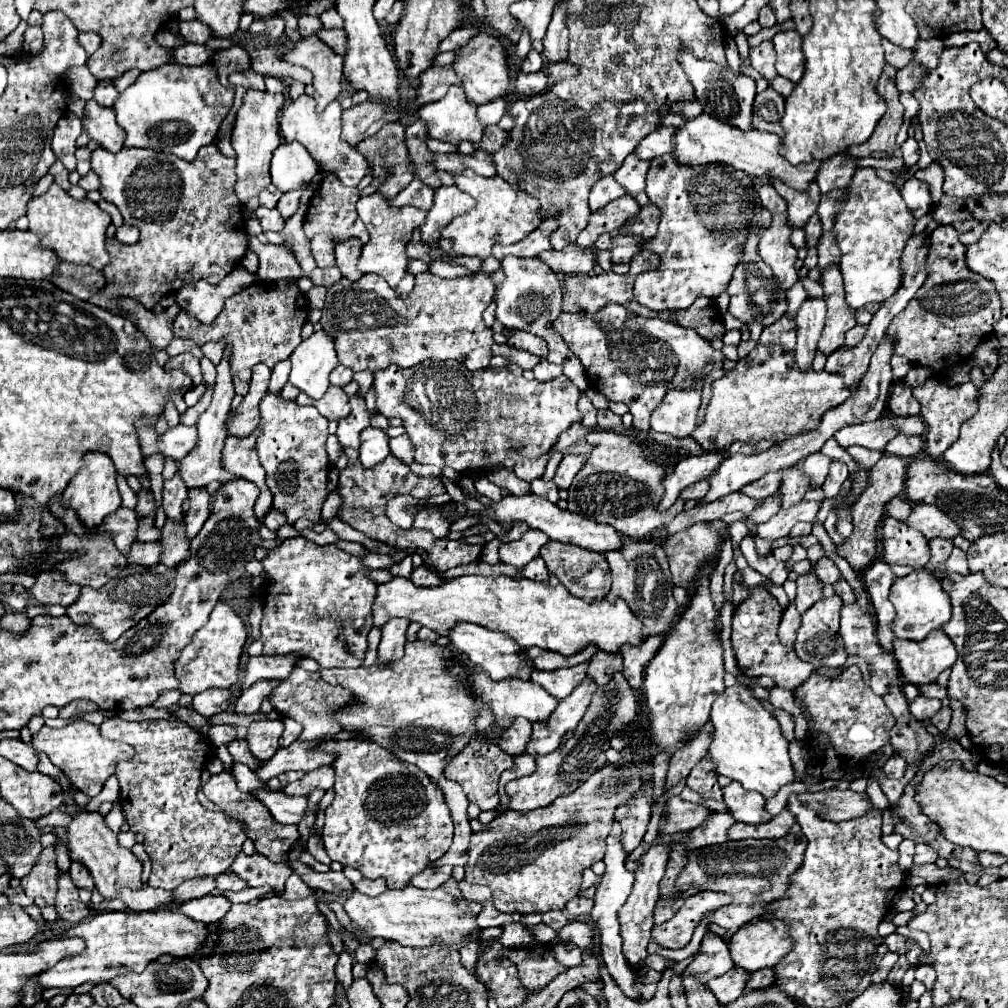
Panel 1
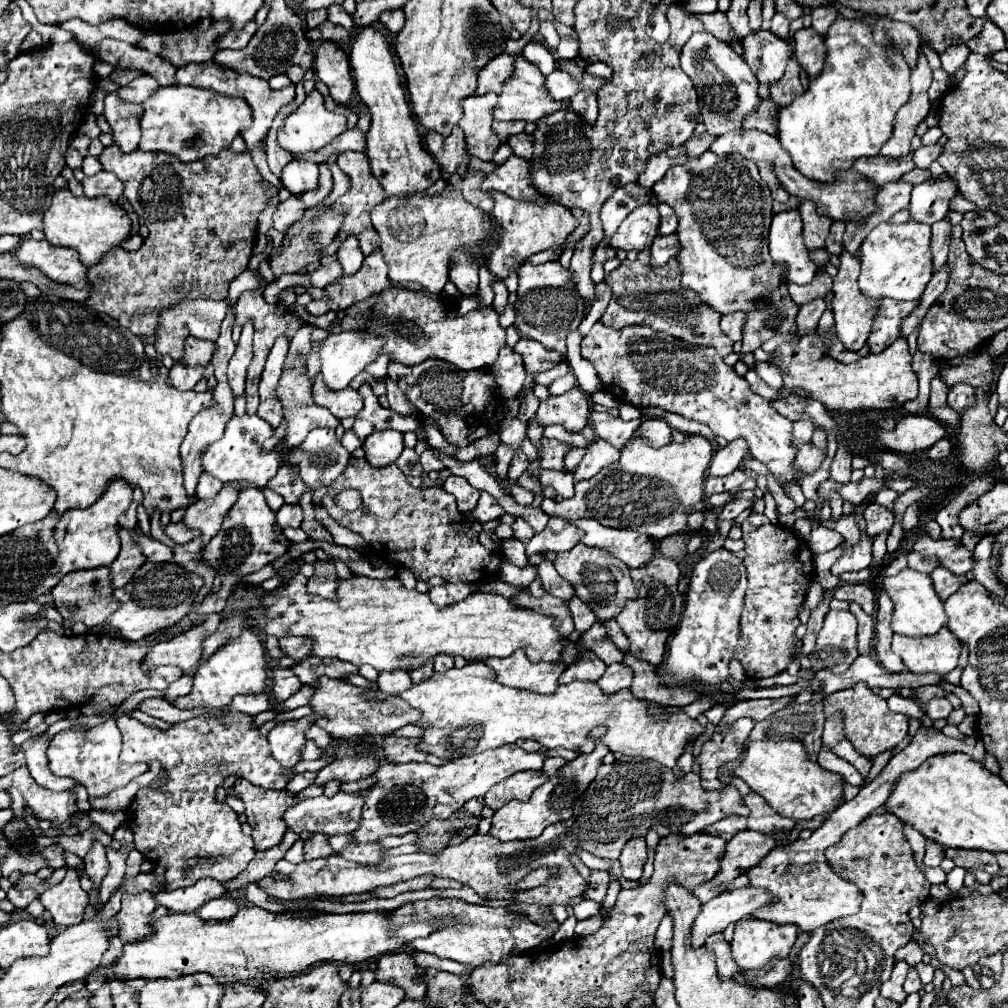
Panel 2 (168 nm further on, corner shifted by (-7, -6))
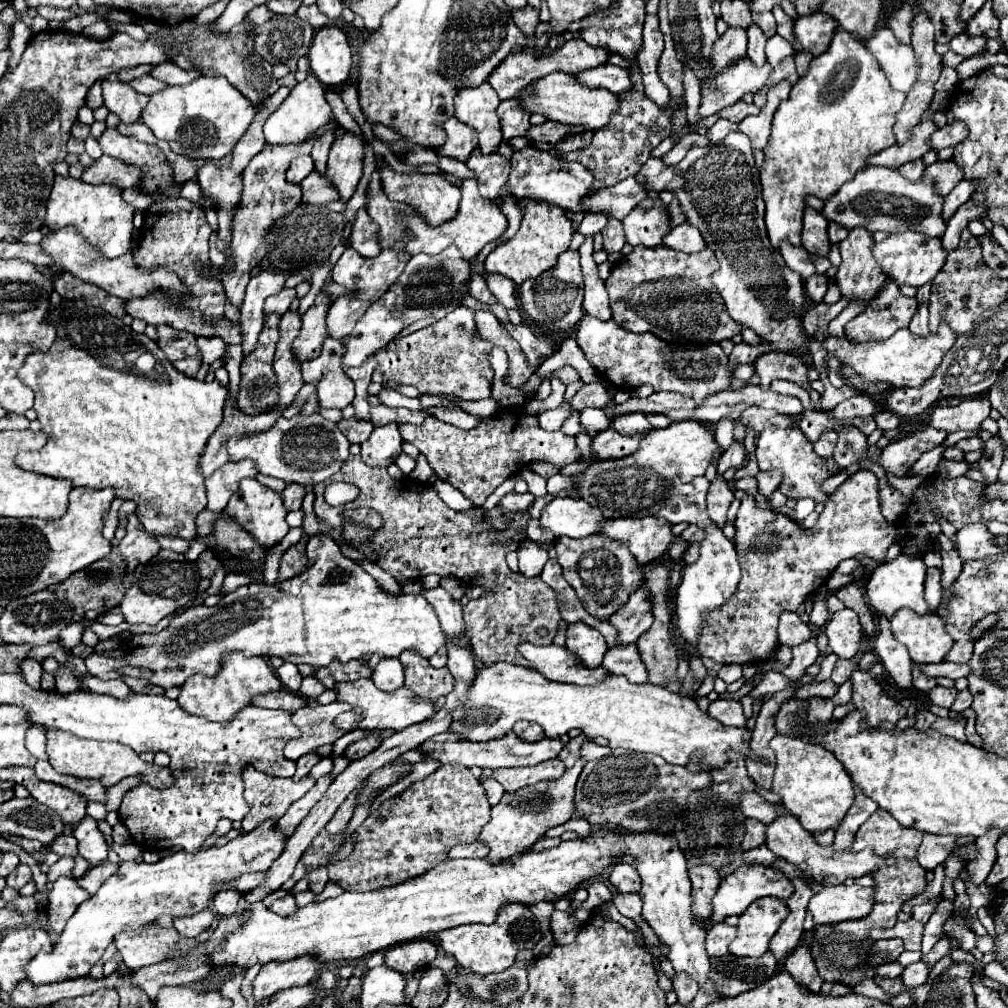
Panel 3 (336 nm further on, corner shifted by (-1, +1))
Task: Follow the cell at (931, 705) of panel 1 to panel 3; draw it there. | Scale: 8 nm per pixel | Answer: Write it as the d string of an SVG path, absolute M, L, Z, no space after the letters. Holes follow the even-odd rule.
M934 687L930 693L928 693L928 699L932 705L938 705L938 707L950 707L954 703L954 697L956 697L956 689L944 689L944 687Z

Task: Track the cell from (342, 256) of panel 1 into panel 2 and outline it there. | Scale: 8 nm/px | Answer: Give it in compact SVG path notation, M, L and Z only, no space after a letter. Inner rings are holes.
M376 250L366 256L362 268L356 274L342 277L325 287L323 292L332 298L332 302L340 304L342 310L346 310L356 302L366 300L368 296L380 294L388 286L390 280L386 278L386 262L382 258L382 252Z

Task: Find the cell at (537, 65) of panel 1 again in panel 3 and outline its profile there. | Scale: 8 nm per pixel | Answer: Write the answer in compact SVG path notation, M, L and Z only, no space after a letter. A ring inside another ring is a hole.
M524 7L524 9L520 9L520 11L514 11L512 13L512 17L514 17L514 23L524 31L524 35L526 35L526 41L528 41L528 45L532 47L534 45L534 29L536 29L536 25L540 23L540 19L538 19L538 11L534 9L534 7Z

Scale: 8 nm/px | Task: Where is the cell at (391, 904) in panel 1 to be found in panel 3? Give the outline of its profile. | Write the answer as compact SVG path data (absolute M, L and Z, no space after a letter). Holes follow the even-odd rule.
M520 903L502 905L498 917L492 925L460 925L446 931L436 933L434 943L448 955L454 955L458 965L470 967L480 975L500 973L512 967L518 951L526 949L526 945L534 945L540 941L540 925L536 917Z

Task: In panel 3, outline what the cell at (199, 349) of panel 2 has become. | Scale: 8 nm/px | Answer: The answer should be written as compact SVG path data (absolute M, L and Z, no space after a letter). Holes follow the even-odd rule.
M198 337L196 343L202 355L202 363L208 363L208 365L220 359L226 351L226 343L220 337Z

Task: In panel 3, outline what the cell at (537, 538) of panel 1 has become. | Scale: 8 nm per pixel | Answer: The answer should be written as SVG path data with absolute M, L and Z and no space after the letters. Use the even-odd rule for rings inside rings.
M554 499L542 509L540 517L540 529L550 531L554 539L560 537L586 537L592 533L598 533L598 523L604 521L604 515L584 503L582 499Z

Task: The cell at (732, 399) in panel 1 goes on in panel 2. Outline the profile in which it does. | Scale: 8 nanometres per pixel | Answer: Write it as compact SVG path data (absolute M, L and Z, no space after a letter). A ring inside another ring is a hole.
M816 332L802 336L796 346L782 344L778 348L774 364L780 368L784 378L784 386L780 390L782 398L790 396L790 388L806 388L810 398L822 400L832 416L836 416L836 412L854 414L868 410L892 410L918 396L918 376L912 368L912 354L908 352L904 338L898 338L882 354L868 354L852 364L842 364L824 352L824 342Z

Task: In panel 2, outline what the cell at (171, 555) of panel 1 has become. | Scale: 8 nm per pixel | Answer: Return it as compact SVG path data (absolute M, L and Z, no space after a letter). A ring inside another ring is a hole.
M222 486L222 490L210 498L210 500L198 500L196 504L188 506L184 512L184 524L190 528L202 530L202 540L204 544L218 534L222 528L222 518L226 516L226 510L234 506L238 498L238 488L234 486Z

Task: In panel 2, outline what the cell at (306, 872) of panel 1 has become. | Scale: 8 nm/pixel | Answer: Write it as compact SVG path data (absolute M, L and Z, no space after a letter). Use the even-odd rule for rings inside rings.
M244 778L236 780L234 790L246 804L248 824L254 830L254 848L268 850L276 846L288 828L284 822L284 812L288 806L294 806L298 798L286 790L278 792L254 786Z

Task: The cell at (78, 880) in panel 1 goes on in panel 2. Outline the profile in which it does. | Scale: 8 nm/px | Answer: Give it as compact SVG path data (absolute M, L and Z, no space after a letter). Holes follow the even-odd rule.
M94 842L94 844L92 844L92 848L90 848L90 852L86 854L84 862L86 862L84 872L86 872L86 874L90 876L90 880L98 886L98 884L104 880L106 872L108 872L106 848L104 848L100 842Z

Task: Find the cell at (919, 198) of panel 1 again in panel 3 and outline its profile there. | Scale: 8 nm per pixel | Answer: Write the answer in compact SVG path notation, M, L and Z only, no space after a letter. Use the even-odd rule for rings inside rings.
M938 161L930 167L926 167L926 171L922 175L922 179L932 181L934 189L940 197L948 195L962 181L962 177L964 177L964 171L960 171L960 167L956 167L956 163L950 163L950 161L946 161L946 163Z

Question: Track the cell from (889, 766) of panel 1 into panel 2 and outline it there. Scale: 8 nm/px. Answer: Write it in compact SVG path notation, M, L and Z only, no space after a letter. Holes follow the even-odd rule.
M920 726L918 732L914 734L912 742L904 750L900 750L868 786L862 786L854 800L848 800L838 810L834 810L826 818L826 822L818 830L814 830L814 834L808 840L800 838L794 844L770 850L770 854L756 868L748 870L748 874L750 874L752 886L766 888L770 894L778 896L780 900L772 906L764 906L764 908L756 910L752 916L760 918L760 920L770 920L774 924L796 924L800 930L810 932L810 930L816 930L818 926L824 926L838 918L856 914L860 910L862 892L852 882L846 882L838 874L834 874L834 870L828 866L826 856L824 856L826 848L836 844L842 838L842 834L846 834L846 830L858 826L872 810L884 806L890 790L894 788L894 782L898 780L898 776L904 770L914 770L926 758L936 756L936 754L948 754L948 752L964 752L964 754L970 754L978 762L982 762L982 758L986 754L982 740L978 736L950 738L950 736L944 736L942 730L936 730L934 726L930 726L930 728Z

